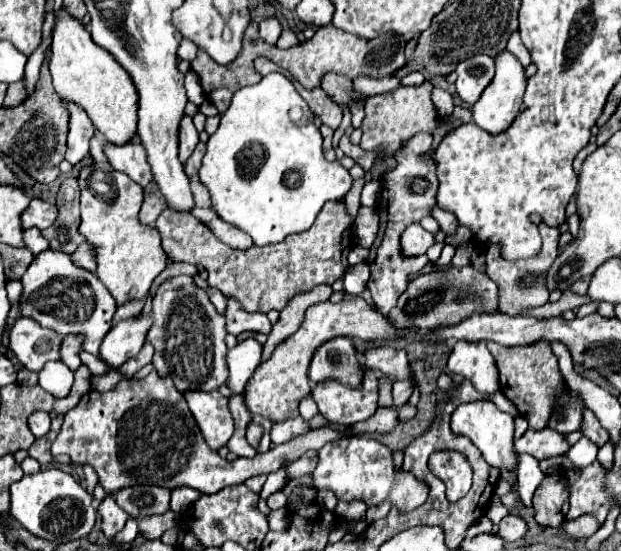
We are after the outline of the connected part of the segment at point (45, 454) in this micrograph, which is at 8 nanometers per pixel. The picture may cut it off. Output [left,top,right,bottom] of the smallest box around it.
[28,417,70,465]

